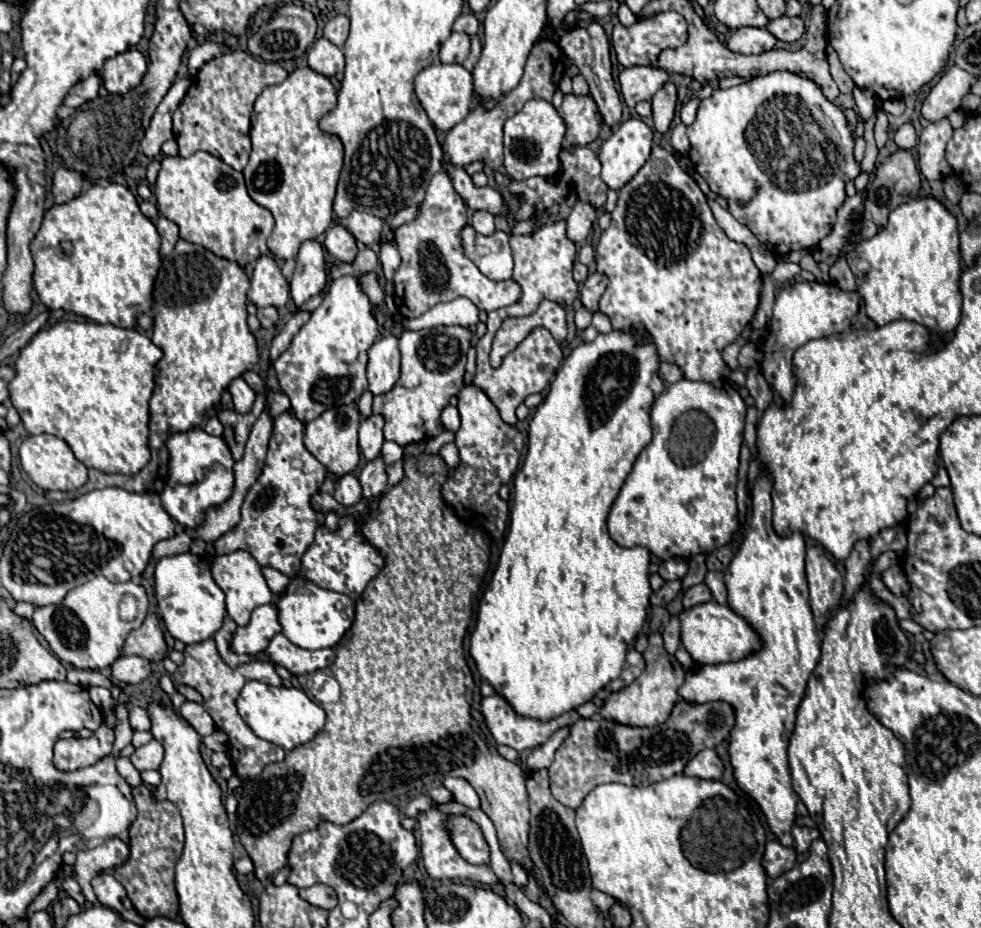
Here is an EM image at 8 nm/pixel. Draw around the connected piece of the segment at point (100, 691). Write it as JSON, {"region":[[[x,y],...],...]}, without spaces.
{"region":[[[90,688],[90,698],[92,698],[92,702],[102,710],[102,714],[112,712],[114,706],[116,706],[110,690],[106,690],[106,688]]]}

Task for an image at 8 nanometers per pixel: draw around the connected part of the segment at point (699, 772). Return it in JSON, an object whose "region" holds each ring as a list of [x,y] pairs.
{"region":[[[702,750],[698,752],[684,768],[684,774],[696,776],[696,778],[710,778],[720,780],[724,774],[724,764],[716,750]]]}

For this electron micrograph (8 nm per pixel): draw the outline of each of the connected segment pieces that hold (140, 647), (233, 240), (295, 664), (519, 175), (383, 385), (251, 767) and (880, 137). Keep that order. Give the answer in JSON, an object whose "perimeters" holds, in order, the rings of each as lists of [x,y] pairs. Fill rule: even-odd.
{"perimeters":[[[[148,614],[144,624],[140,628],[136,628],[134,632],[130,632],[130,636],[124,642],[122,654],[130,656],[142,656],[148,658],[150,662],[160,662],[166,658],[166,640],[164,640],[164,632],[160,628],[160,620],[156,614]]],[[[196,152],[190,158],[180,158],[180,156],[166,156],[162,160],[162,168],[158,172],[156,184],[154,184],[154,196],[158,204],[158,212],[178,224],[180,228],[180,238],[192,244],[200,244],[206,250],[214,252],[216,256],[236,260],[240,266],[250,268],[262,254],[268,254],[266,240],[274,228],[274,218],[272,212],[266,210],[264,206],[256,204],[244,186],[244,176],[242,172],[236,172],[228,164],[224,164],[220,158],[214,158],[208,152]]],[[[276,634],[270,640],[266,654],[272,662],[284,666],[292,674],[310,674],[316,670],[324,670],[330,664],[334,664],[334,656],[336,656],[336,652],[332,648],[304,650],[304,648],[292,644],[284,634]]],[[[530,100],[504,124],[504,166],[514,180],[556,174],[560,168],[560,150],[566,134],[566,122],[546,100]]],[[[386,336],[374,342],[368,350],[368,382],[374,396],[390,392],[400,376],[400,350],[394,336]]],[[[208,638],[208,640],[200,642],[200,644],[186,646],[186,650],[184,650],[184,664],[178,666],[178,670],[174,672],[174,682],[176,684],[188,684],[188,686],[196,688],[202,694],[204,710],[212,716],[216,726],[228,734],[232,766],[234,766],[236,776],[242,780],[242,784],[234,790],[234,794],[242,794],[242,786],[248,780],[252,780],[254,776],[260,776],[262,768],[266,768],[272,762],[282,762],[284,756],[286,756],[284,748],[254,736],[250,726],[240,718],[240,714],[236,710],[236,698],[240,696],[240,690],[244,688],[244,684],[250,682],[250,680],[260,680],[264,684],[282,686],[282,678],[276,674],[276,670],[274,670],[274,666],[270,662],[248,662],[248,664],[230,668],[222,660],[222,656],[218,654],[214,638]]],[[[880,110],[880,112],[878,112],[876,126],[874,126],[874,138],[876,138],[876,148],[878,148],[878,150],[880,150],[880,148],[886,144],[886,140],[888,140],[886,128],[888,128],[888,118],[886,118],[886,112]]]]}

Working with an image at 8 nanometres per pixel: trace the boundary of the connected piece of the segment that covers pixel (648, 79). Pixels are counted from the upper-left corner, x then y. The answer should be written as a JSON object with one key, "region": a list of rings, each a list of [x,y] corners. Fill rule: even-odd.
{"region":[[[634,66],[624,68],[618,80],[624,102],[634,108],[634,104],[640,100],[652,100],[656,90],[670,80],[670,74],[658,66]]]}

